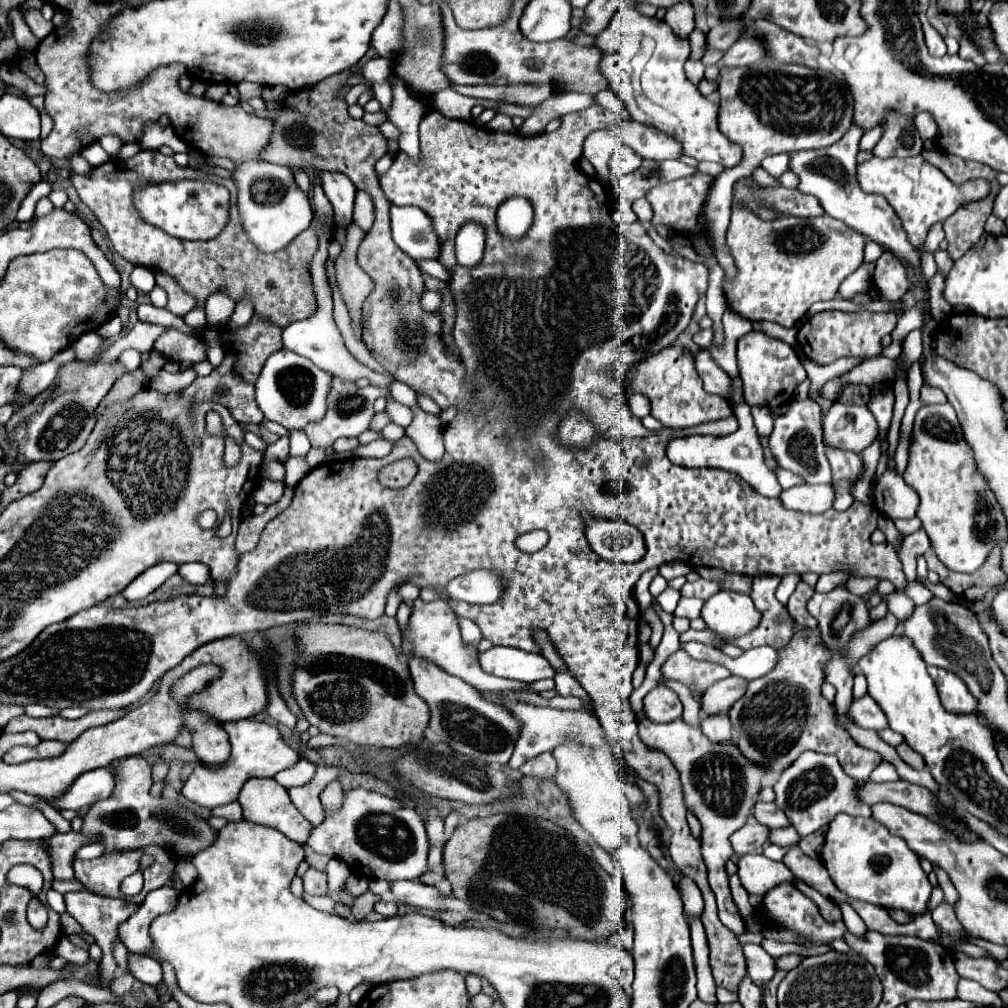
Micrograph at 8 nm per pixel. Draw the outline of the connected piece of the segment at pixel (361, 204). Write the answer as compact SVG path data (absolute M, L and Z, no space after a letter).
M356 194L356 206L354 206L354 224L358 224L364 232L372 228L374 222L374 204L368 194Z

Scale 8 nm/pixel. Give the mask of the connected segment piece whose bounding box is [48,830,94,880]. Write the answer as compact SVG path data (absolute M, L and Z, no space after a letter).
M72 830L68 834L54 834L52 838L48 838L48 850L56 880L74 880L74 870L72 870L74 854L80 846L86 846L90 842L94 840Z

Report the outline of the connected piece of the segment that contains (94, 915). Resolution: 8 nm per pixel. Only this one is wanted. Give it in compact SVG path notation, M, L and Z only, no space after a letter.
M66 892L64 900L66 900L68 914L82 926L84 932L88 932L88 934L92 934L96 938L96 944L104 952L104 958L102 958L100 968L98 968L98 978L102 978L102 982L98 982L98 986L100 988L108 988L112 978L114 978L114 972L116 972L116 960L112 956L112 946L118 940L118 926L122 922L126 922L136 912L136 904L132 904L128 900L120 900L120 898L94 896L90 892Z

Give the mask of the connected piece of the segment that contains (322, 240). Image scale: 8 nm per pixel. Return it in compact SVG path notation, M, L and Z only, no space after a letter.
M314 220L311 223L311 227L315 230L319 245L314 258L312 258L312 266L310 266L310 274L312 274L312 286L314 286L314 294L316 294L316 302L318 302L318 310L314 316L298 322L298 326L286 326L284 328L284 348L292 350L292 352L298 352L302 354L304 358L310 358L316 366L332 372L334 376L342 378L342 382L354 382L356 378L362 378L366 376L374 386L378 388L388 388L388 378L382 376L382 374L376 374L372 372L370 368L366 368L364 364L360 364L356 358L352 358L352 354L346 350L344 346L344 340L342 336L338 334L338 328L332 320L332 294L330 294L330 286L328 286L328 280L326 280L326 270L324 270L324 262L328 258L328 246L330 240L334 236L333 229L324 229Z

